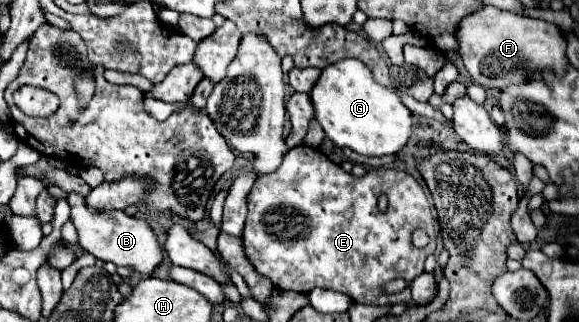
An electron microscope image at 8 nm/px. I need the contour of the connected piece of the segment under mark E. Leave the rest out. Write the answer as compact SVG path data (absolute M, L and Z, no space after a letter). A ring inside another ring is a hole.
M305 144L291 148L285 154L283 164L275 172L255 180L247 198L247 210L249 212L243 232L245 254L255 270L261 276L269 278L275 288L303 294L311 292L313 288L327 288L347 294L353 302L371 306L395 306L399 302L411 304L411 286L393 296L385 296L381 288L395 278L403 278L411 284L415 276L423 274L425 258L435 252L439 238L439 234L435 232L429 202L423 194L423 188L413 176L393 168L377 168L357 178L345 172L341 166L333 164L321 150ZM381 194L385 194L389 200L387 212L381 212L377 208L377 200ZM417 228L423 228L431 238L427 248L423 250L411 244L411 234Z

